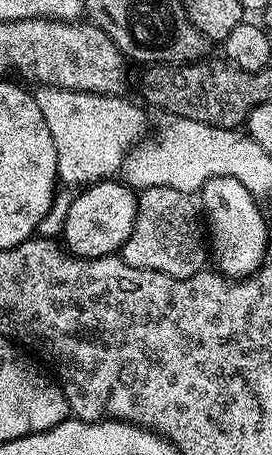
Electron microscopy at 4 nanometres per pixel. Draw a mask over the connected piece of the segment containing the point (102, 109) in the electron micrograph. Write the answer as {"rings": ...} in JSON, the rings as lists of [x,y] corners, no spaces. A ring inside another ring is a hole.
{"rings":[[[42,86],[33,91],[33,96],[36,100],[36,104],[40,108],[40,112],[44,112],[44,124],[48,124],[48,132],[56,144],[56,152],[58,153],[56,156],[56,168],[58,169],[58,182],[61,183],[61,185],[85,188],[96,182],[113,179],[115,175],[121,171],[122,162],[127,154],[129,154],[139,142],[143,141],[145,134],[142,133],[146,130],[146,114],[140,107],[133,106],[128,100],[129,97],[115,96],[113,94],[87,94],[85,90],[61,90],[58,86]]]}

